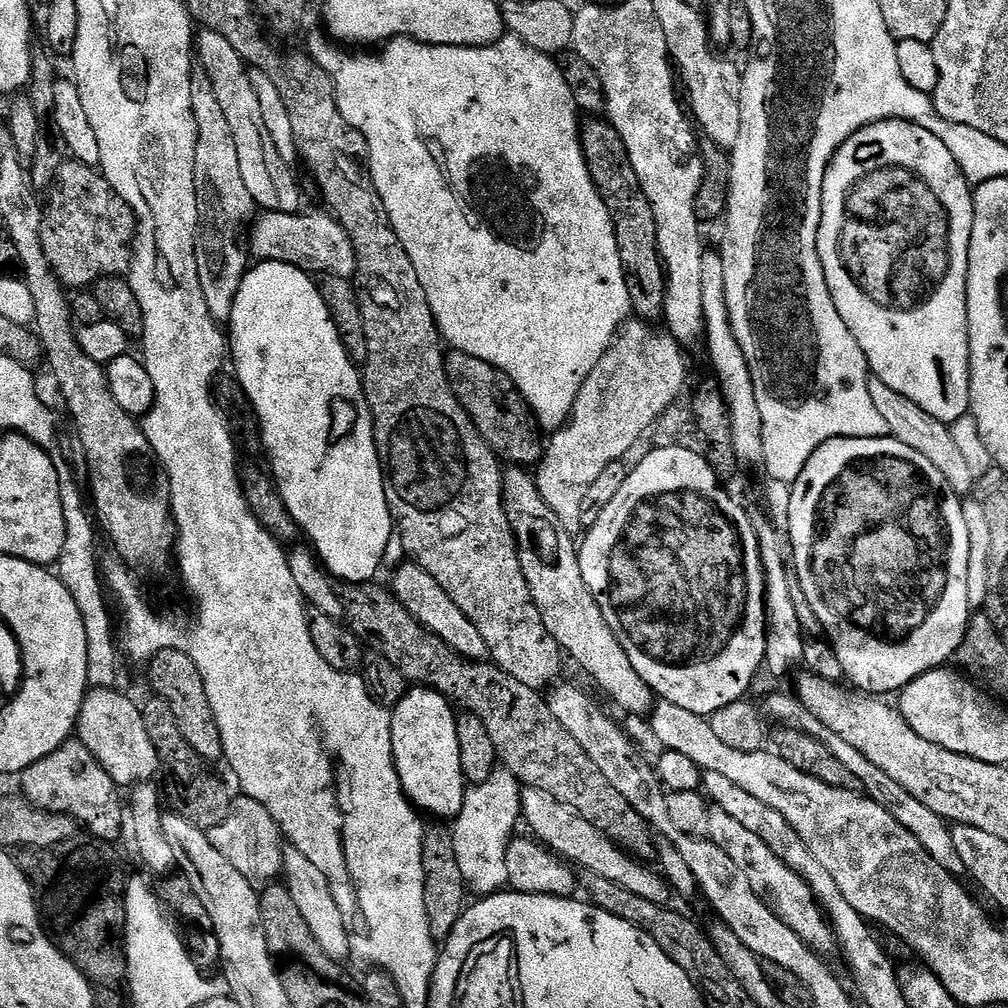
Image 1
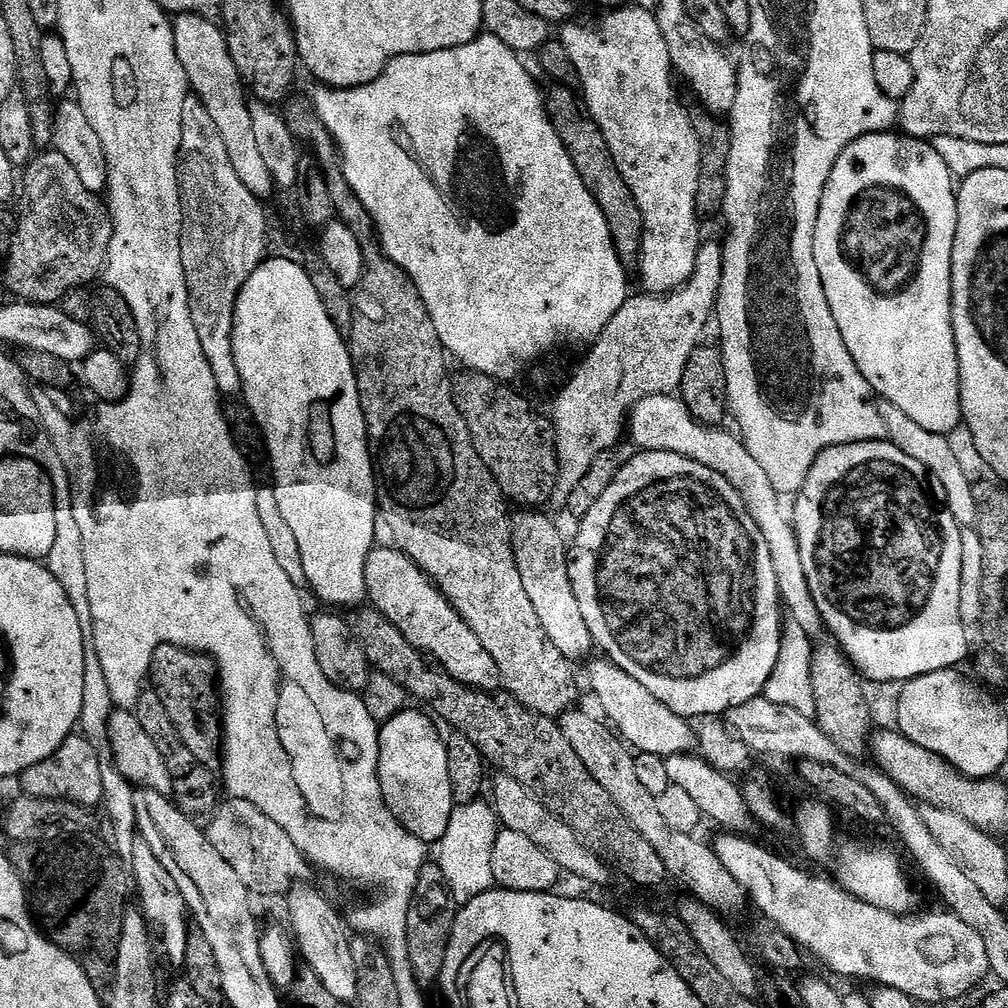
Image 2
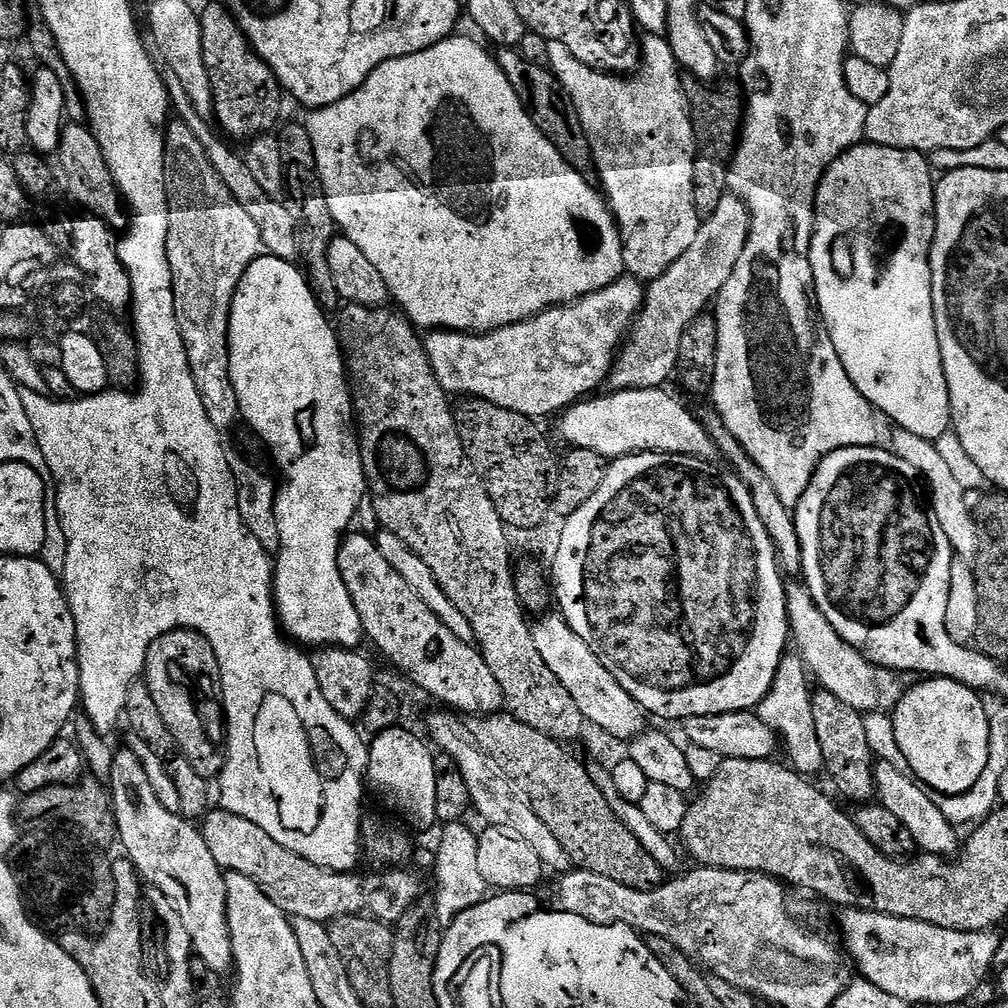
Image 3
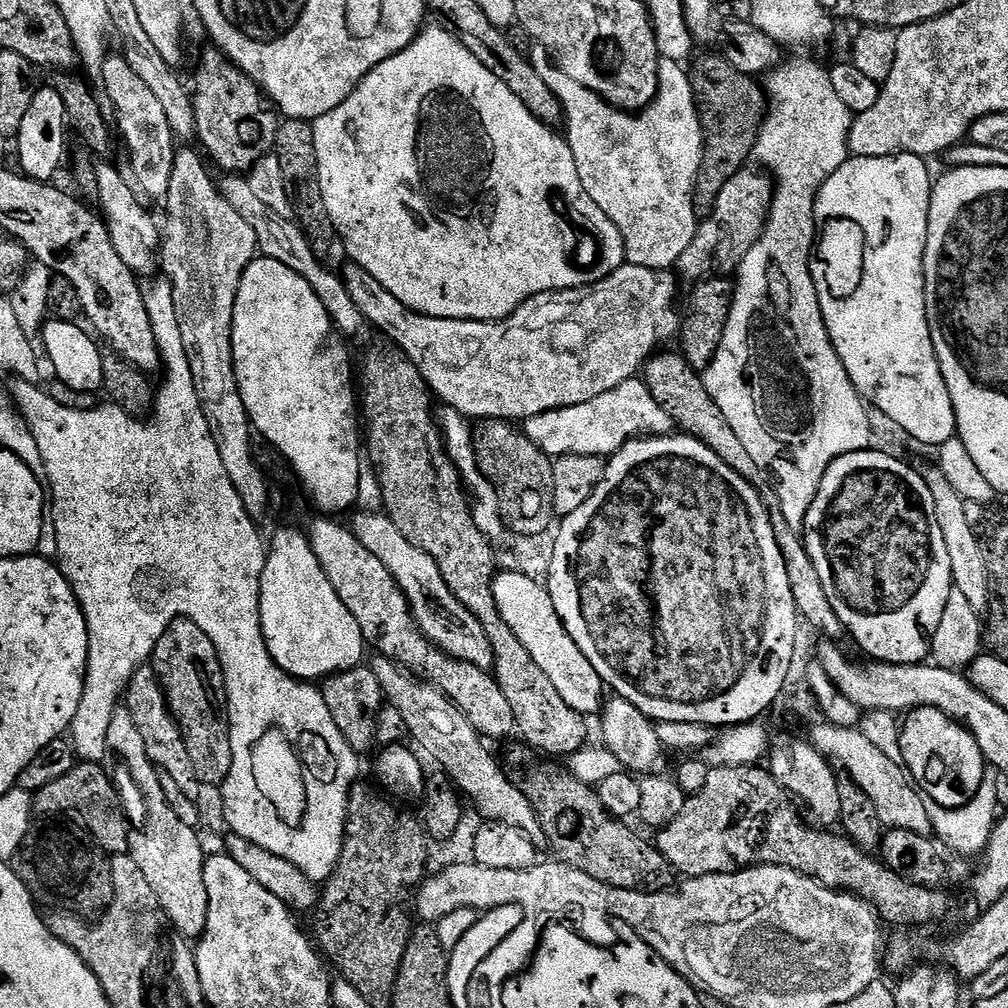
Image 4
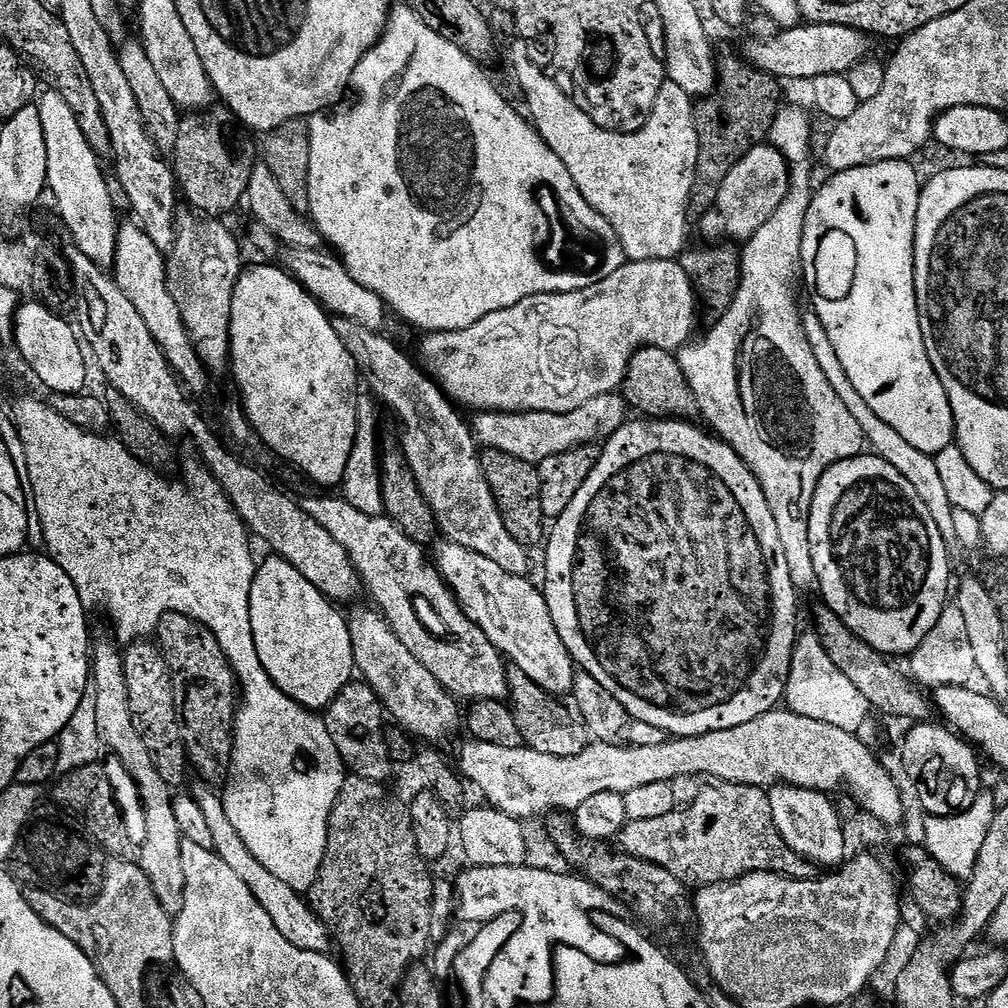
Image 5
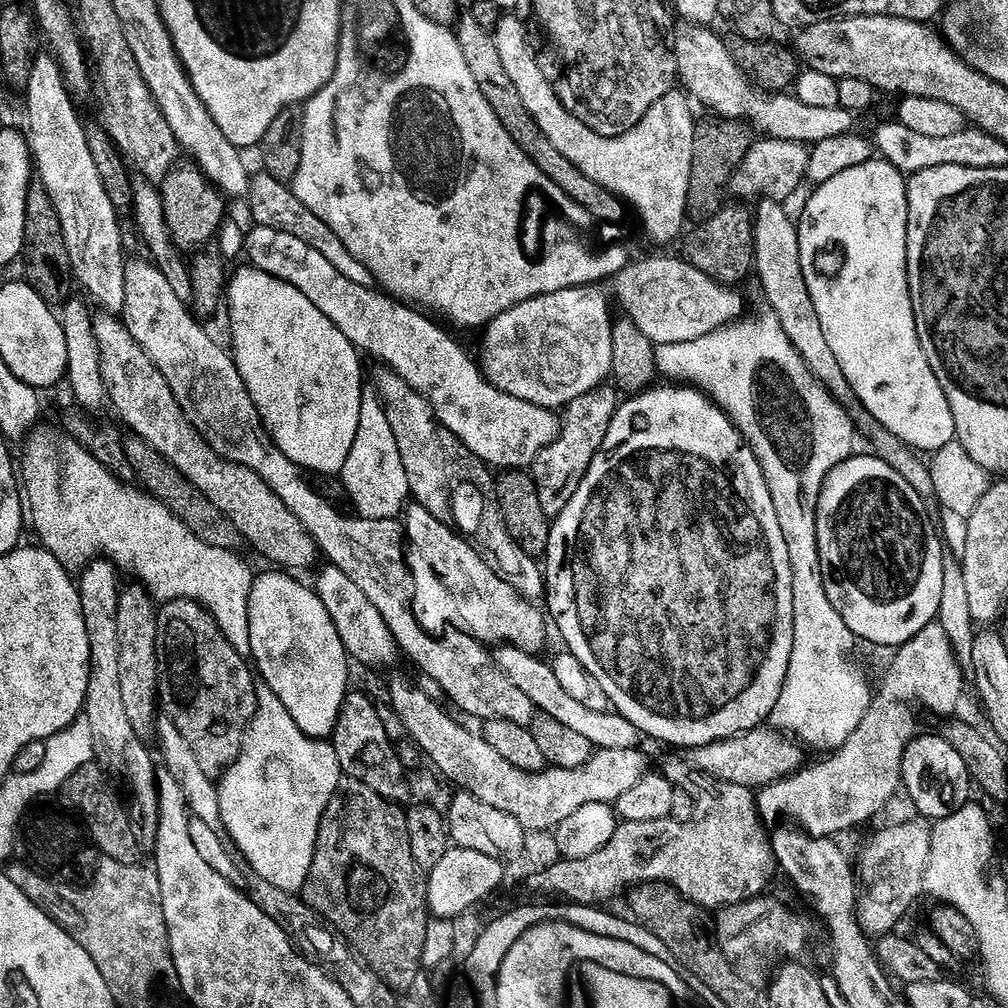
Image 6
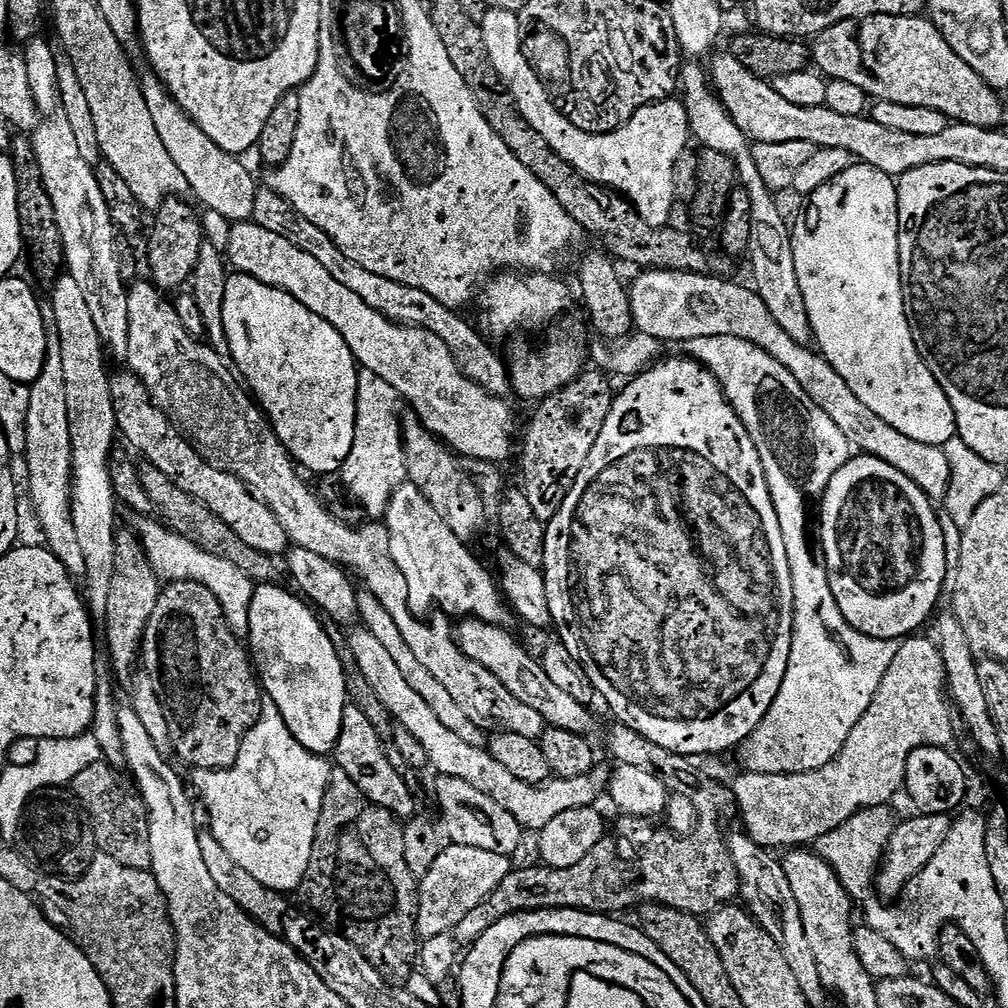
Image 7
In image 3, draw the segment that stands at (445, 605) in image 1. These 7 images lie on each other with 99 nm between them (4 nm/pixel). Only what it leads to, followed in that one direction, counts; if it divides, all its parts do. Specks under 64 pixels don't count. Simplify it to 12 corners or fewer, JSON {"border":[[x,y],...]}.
{"border":[[373,537],[340,545],[365,637],[472,718],[506,704],[484,653]]}

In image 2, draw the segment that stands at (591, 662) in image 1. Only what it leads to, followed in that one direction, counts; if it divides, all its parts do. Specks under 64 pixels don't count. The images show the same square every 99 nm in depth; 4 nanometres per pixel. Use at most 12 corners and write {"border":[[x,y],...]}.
{"border":[[540,510],[511,517],[512,549],[542,630],[569,660],[593,651],[568,548]]}

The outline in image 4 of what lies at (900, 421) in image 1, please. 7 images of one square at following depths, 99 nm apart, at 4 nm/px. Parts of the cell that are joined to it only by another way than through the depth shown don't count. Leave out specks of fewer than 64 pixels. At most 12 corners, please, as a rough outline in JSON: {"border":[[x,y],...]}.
{"border":[[939,466],[922,475],[955,588],[988,610],[988,558]]}

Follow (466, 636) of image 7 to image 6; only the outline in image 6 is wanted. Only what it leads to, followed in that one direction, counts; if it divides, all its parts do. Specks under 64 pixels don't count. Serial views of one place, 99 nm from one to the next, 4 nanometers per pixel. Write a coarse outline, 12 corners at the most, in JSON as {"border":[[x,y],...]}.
{"border":[[504,646],[494,659],[537,713],[593,749],[641,747],[642,734],[612,710],[588,710],[539,655]]}

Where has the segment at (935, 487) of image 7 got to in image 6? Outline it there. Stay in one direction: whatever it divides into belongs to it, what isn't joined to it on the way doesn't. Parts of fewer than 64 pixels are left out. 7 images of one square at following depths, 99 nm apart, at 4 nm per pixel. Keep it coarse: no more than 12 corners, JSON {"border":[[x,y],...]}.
{"border":[[683,258],[614,278],[623,315],[657,346],[738,320],[739,291]]}

